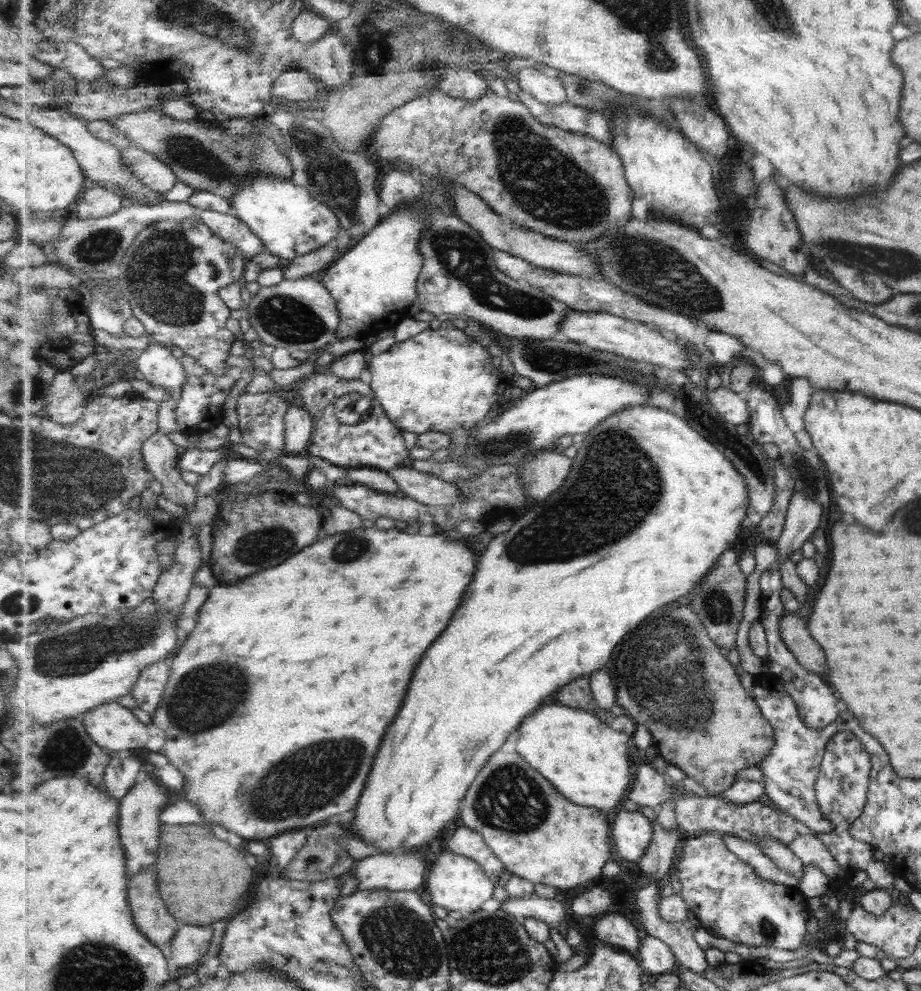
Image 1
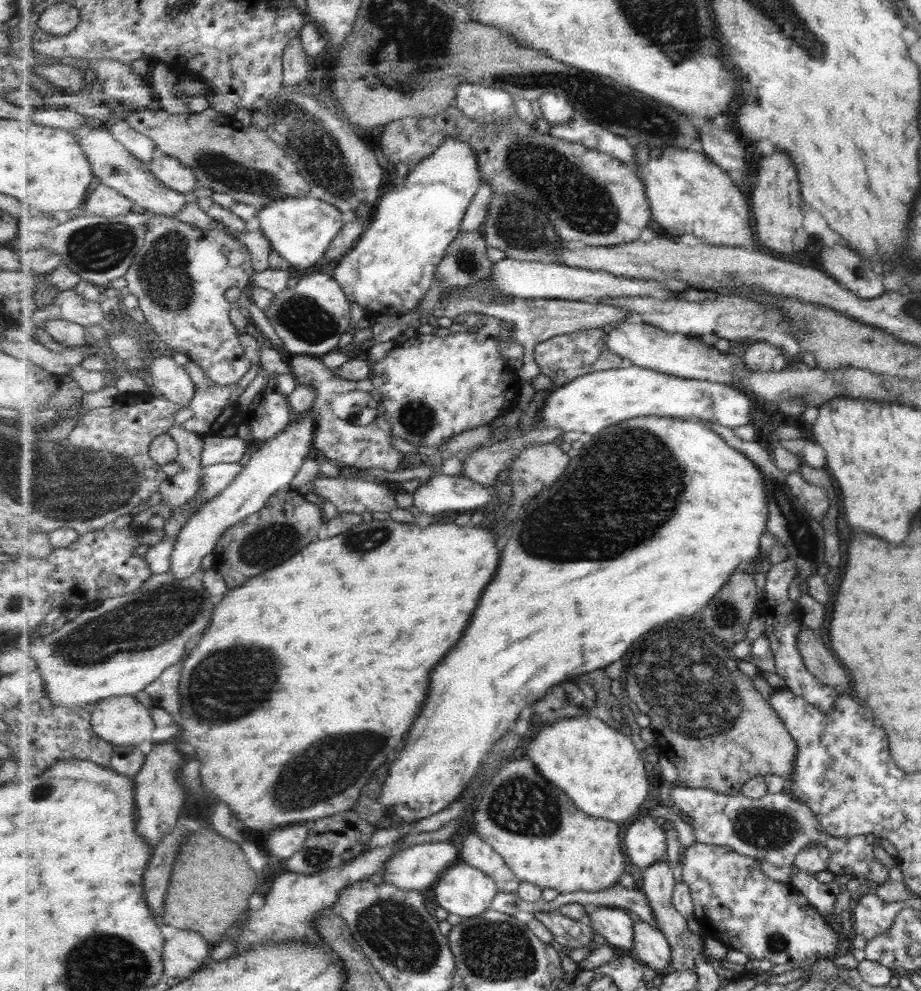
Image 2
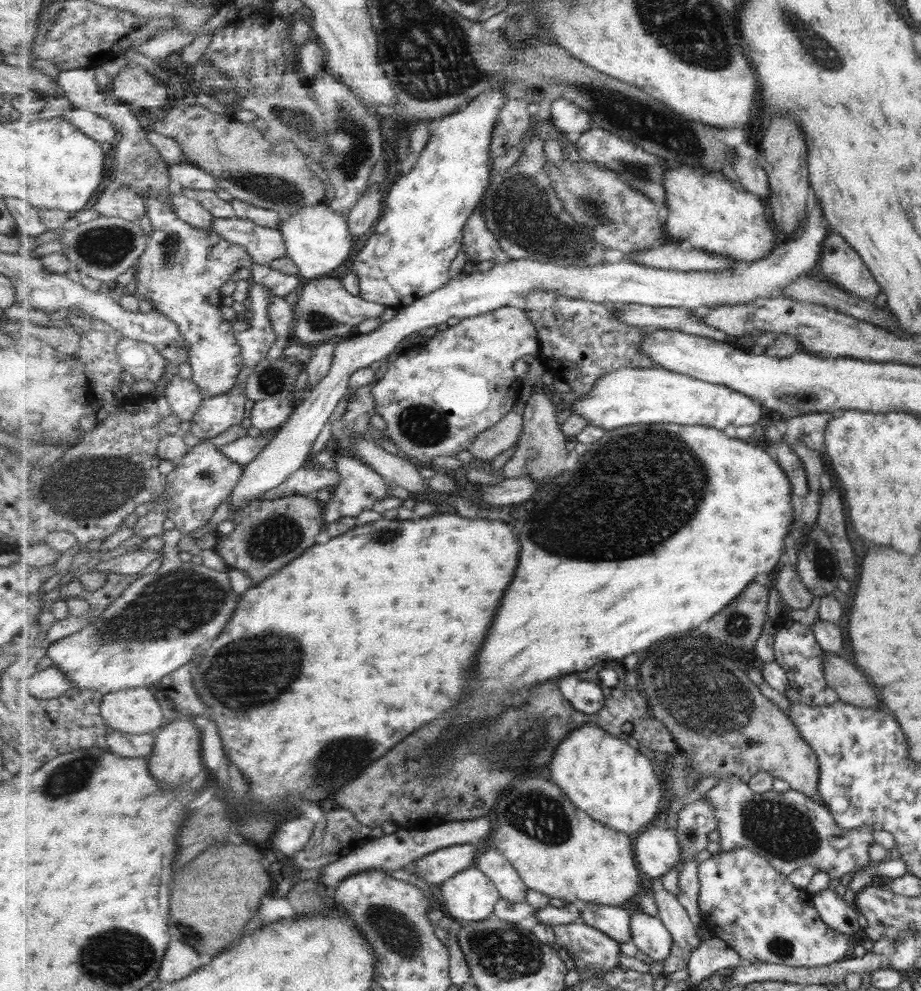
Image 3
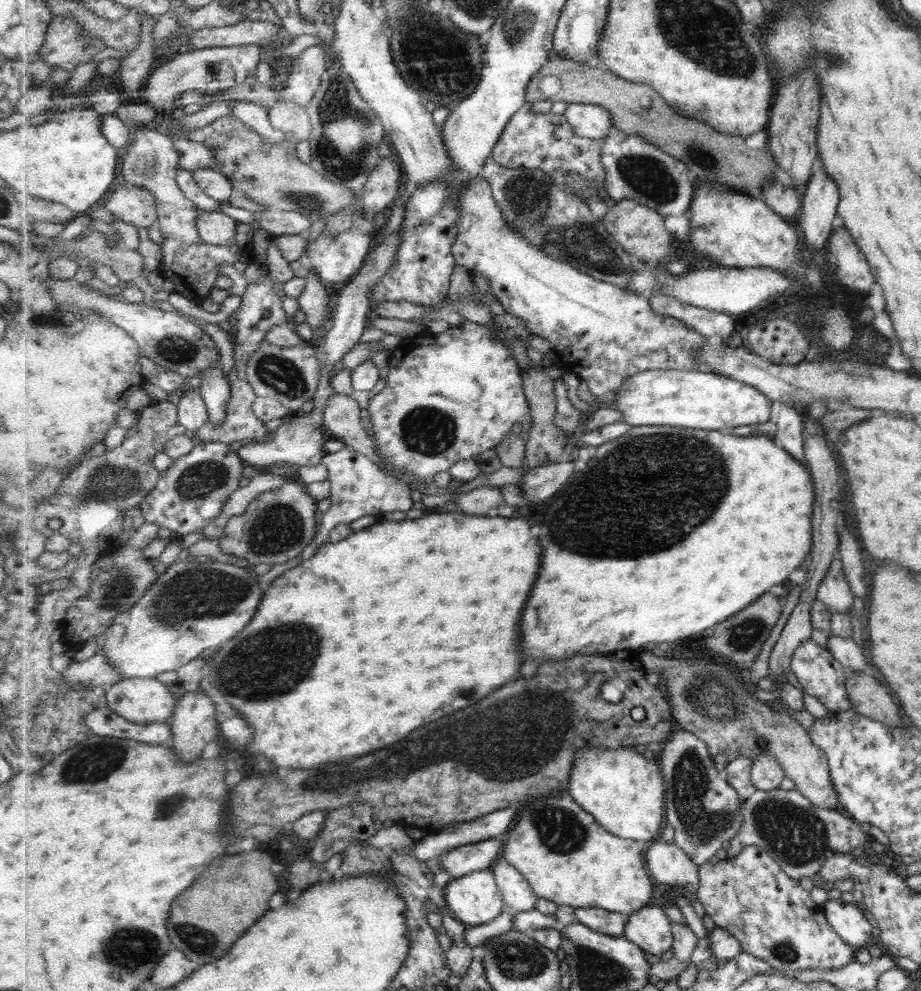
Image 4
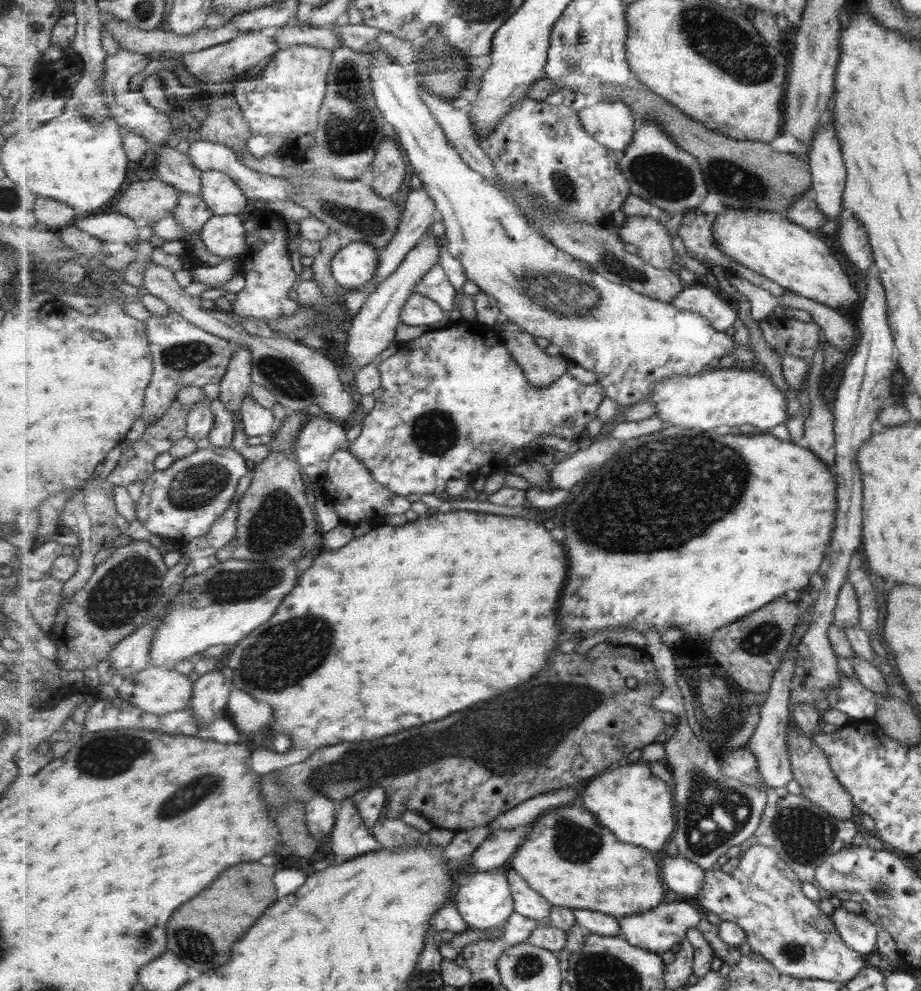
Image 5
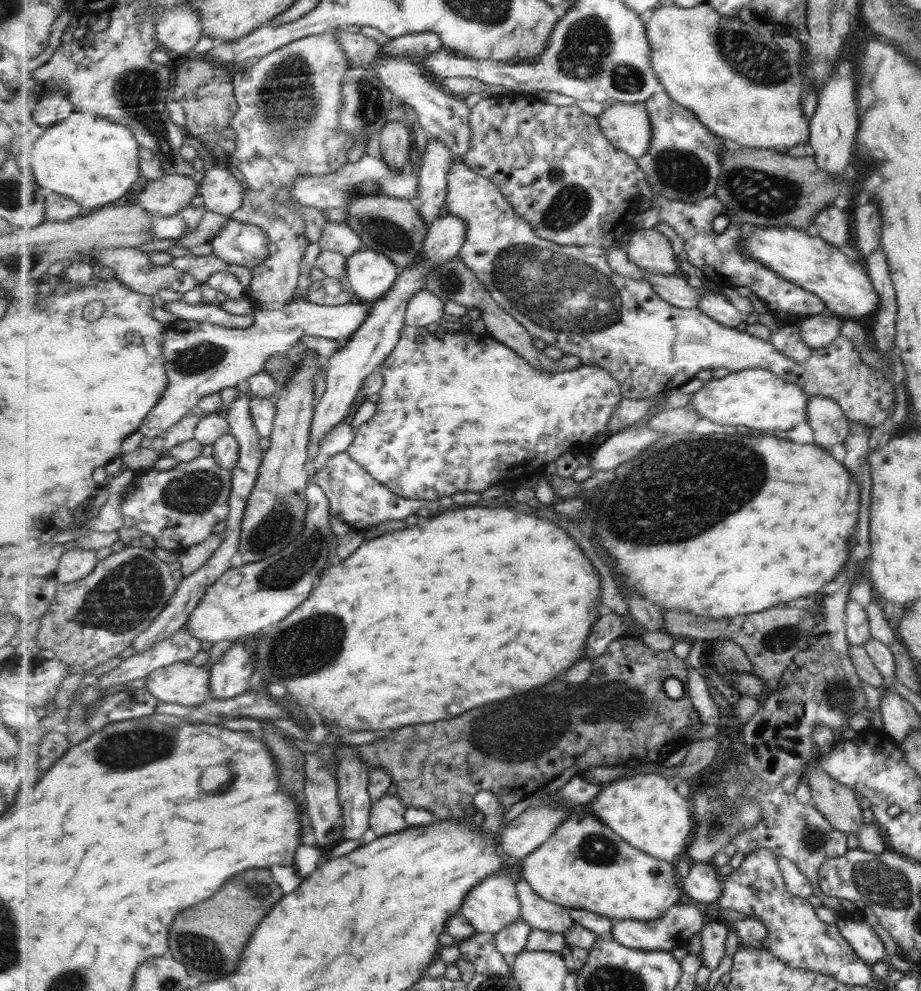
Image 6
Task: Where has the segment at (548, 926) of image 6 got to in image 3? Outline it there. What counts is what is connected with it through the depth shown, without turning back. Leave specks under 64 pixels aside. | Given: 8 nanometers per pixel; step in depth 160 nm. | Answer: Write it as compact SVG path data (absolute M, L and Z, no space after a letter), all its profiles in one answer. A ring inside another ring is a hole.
M483 846L481 854L477 857L475 866L494 881L503 899L525 902L529 888L518 870L503 853L495 848L485 849L485 847Z

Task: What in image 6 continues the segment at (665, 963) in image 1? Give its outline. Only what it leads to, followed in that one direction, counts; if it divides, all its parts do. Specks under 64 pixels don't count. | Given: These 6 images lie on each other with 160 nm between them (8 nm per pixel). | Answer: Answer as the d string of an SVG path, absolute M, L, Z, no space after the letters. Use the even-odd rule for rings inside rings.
M685 901L685 904L681 903L671 907L664 916L655 920L617 920L610 937L618 944L641 951L673 951L674 948L693 938L696 934L700 934L707 921L706 914L701 914L694 906L694 902Z

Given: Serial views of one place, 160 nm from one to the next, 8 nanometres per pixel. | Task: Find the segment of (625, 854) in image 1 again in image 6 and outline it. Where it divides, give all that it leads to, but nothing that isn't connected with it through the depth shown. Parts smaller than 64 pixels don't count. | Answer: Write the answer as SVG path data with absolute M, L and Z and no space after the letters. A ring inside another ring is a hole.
M691 864L688 875L679 879L688 900L714 905L722 898L722 879L712 864Z

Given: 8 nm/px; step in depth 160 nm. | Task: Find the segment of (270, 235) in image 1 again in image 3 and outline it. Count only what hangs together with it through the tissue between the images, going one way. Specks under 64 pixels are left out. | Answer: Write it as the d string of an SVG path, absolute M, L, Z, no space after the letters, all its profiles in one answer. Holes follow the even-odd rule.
M319 203L314 207L300 208L284 215L278 228L285 237L288 257L305 278L327 277L345 262L352 262L349 260L349 256L353 253L352 241L357 239L350 232L347 218L333 210L331 206Z

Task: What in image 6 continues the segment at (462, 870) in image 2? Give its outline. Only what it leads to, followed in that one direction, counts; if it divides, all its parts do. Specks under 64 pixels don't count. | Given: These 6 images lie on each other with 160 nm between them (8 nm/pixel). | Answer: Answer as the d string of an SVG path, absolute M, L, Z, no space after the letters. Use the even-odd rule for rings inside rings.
M491 875L470 890L460 910L478 933L497 935L521 918L522 901L518 897L518 885L508 876Z

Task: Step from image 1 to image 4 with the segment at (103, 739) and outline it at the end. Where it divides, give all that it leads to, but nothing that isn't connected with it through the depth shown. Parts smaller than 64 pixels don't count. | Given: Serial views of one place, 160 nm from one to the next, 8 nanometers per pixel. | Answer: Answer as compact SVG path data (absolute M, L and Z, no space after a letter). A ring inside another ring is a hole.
M123 678L107 688L106 699L108 707L117 714L135 724L168 724L174 715L179 699L175 701L169 686L153 678Z

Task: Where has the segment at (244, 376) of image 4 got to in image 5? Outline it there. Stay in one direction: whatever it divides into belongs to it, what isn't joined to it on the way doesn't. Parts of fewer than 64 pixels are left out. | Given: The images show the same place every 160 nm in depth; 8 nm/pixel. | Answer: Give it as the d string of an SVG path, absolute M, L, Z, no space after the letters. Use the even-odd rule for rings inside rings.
M251 394L243 400L241 415L244 432L247 436L266 439L271 434L271 428L275 424L275 416L271 410L261 406Z

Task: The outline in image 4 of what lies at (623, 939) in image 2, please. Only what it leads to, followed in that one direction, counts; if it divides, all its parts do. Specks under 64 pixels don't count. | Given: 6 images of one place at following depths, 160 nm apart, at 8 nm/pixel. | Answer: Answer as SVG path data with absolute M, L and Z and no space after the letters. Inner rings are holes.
M575 908L577 922L595 929L596 932L606 933L608 936L624 937L628 915L622 912L611 912L604 908Z

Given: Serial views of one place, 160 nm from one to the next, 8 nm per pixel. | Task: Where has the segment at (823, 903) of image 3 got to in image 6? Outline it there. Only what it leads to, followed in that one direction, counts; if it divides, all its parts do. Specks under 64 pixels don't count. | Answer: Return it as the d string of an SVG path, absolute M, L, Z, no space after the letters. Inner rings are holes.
M840 916L835 926L838 933L849 942L854 953L869 966L885 961L881 940L864 920L852 921L847 916Z

